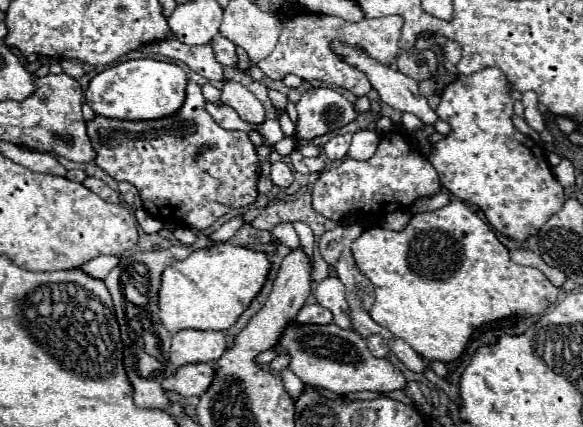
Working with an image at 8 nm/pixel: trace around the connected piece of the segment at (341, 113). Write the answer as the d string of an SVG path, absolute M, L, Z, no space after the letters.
M318 87L318 89L310 89L310 91L302 93L302 99L296 103L296 111L298 111L296 137L284 135L284 139L274 145L274 149L276 149L280 155L290 155L290 153L298 147L298 141L310 141L310 139L314 139L314 137L332 133L332 131L336 131L338 127L344 127L344 125L348 125L350 121L354 121L354 119L358 117L358 113L354 111L352 103L346 101L338 91L328 89L328 87Z

